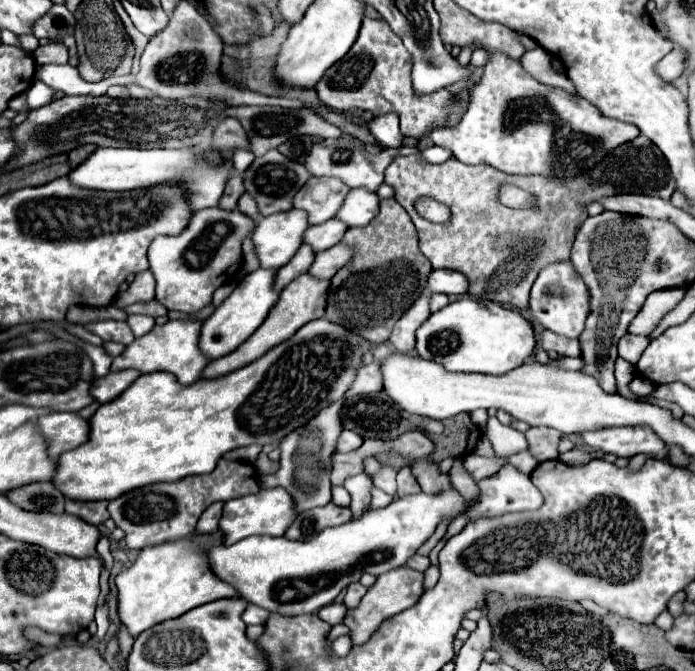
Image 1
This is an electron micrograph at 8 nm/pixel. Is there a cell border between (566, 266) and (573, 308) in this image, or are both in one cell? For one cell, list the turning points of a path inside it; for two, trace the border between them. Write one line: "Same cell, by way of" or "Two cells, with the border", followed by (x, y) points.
Same cell, by way of (572, 285)

